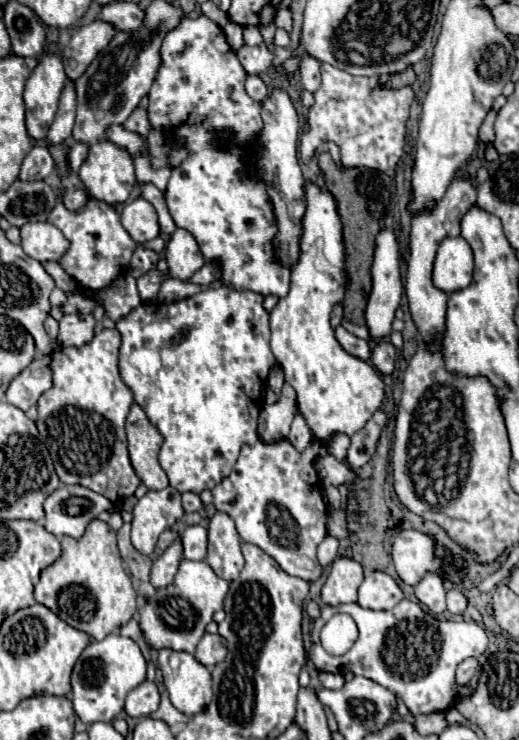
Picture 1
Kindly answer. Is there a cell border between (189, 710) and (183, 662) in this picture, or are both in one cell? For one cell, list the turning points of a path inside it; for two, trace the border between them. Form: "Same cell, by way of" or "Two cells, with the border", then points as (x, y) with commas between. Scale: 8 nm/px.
Same cell, by way of (181, 686)

